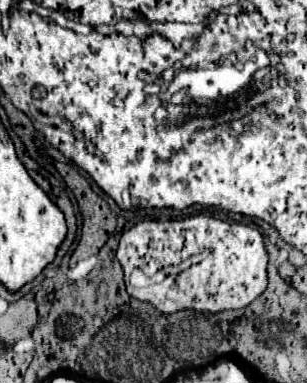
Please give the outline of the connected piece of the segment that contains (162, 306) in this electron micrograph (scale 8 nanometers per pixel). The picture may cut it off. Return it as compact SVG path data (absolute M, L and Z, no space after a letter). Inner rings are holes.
M208 213L189 216L183 220L143 220L135 224L119 240L117 260L125 272L127 292L141 302L153 304L163 314L173 314L179 310L221 312L245 308L257 296L261 296L267 286L267 252L260 230L242 223L213 218ZM133 270L141 270L147 276L147 282L143 286L131 284Z

